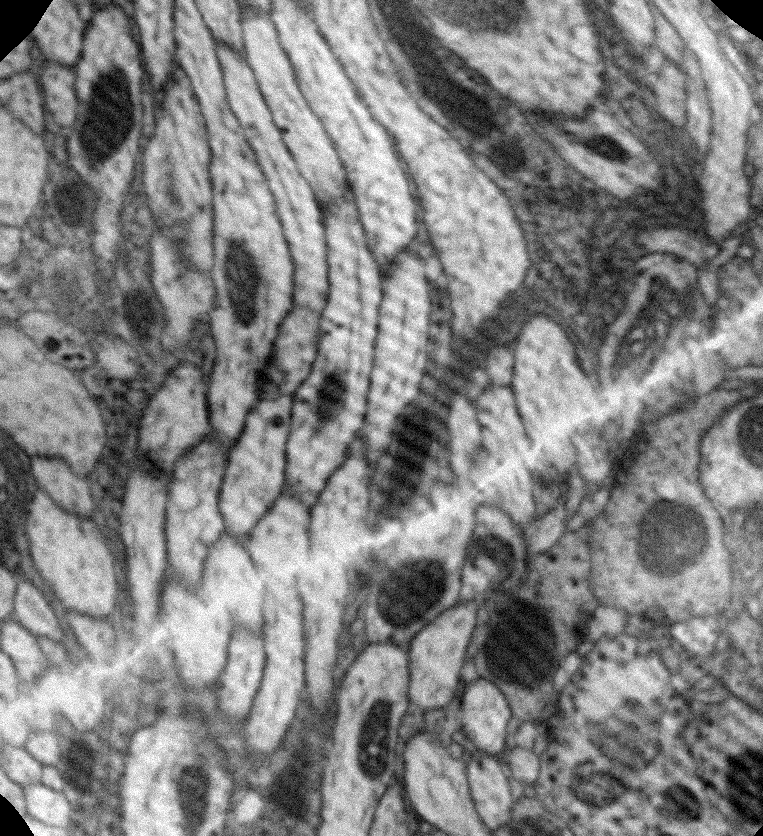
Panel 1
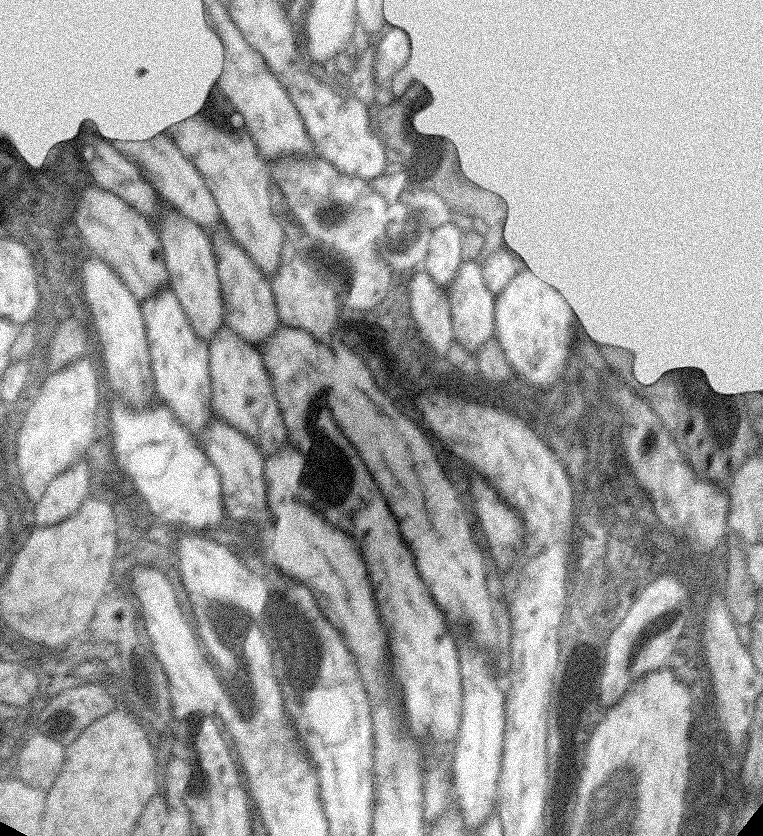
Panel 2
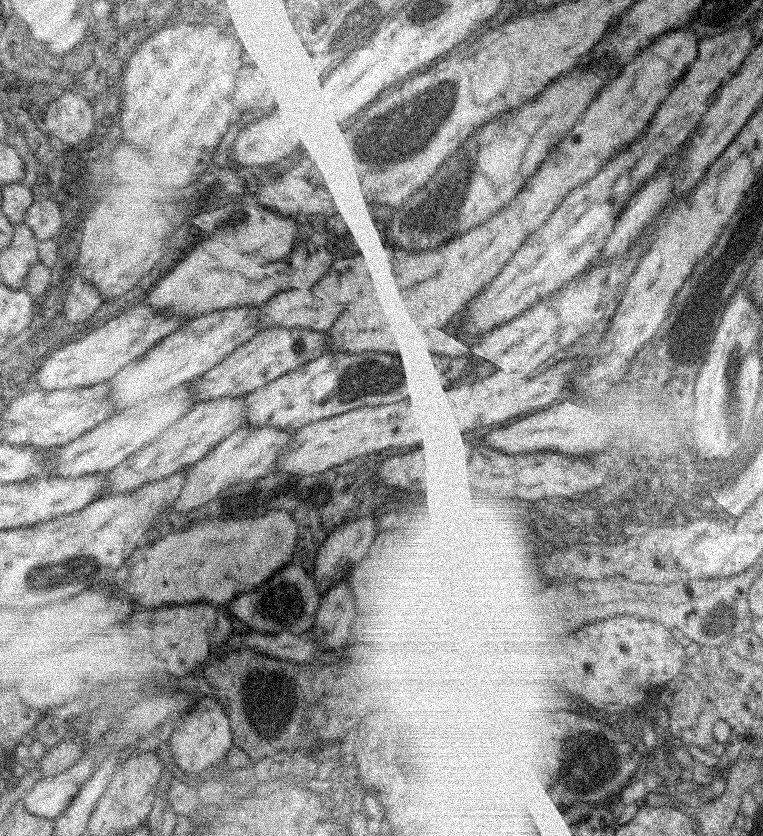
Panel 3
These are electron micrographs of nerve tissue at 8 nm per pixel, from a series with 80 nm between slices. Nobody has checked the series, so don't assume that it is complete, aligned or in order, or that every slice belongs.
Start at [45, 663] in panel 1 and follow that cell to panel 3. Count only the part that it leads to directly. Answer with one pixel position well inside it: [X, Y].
[14, 261]

